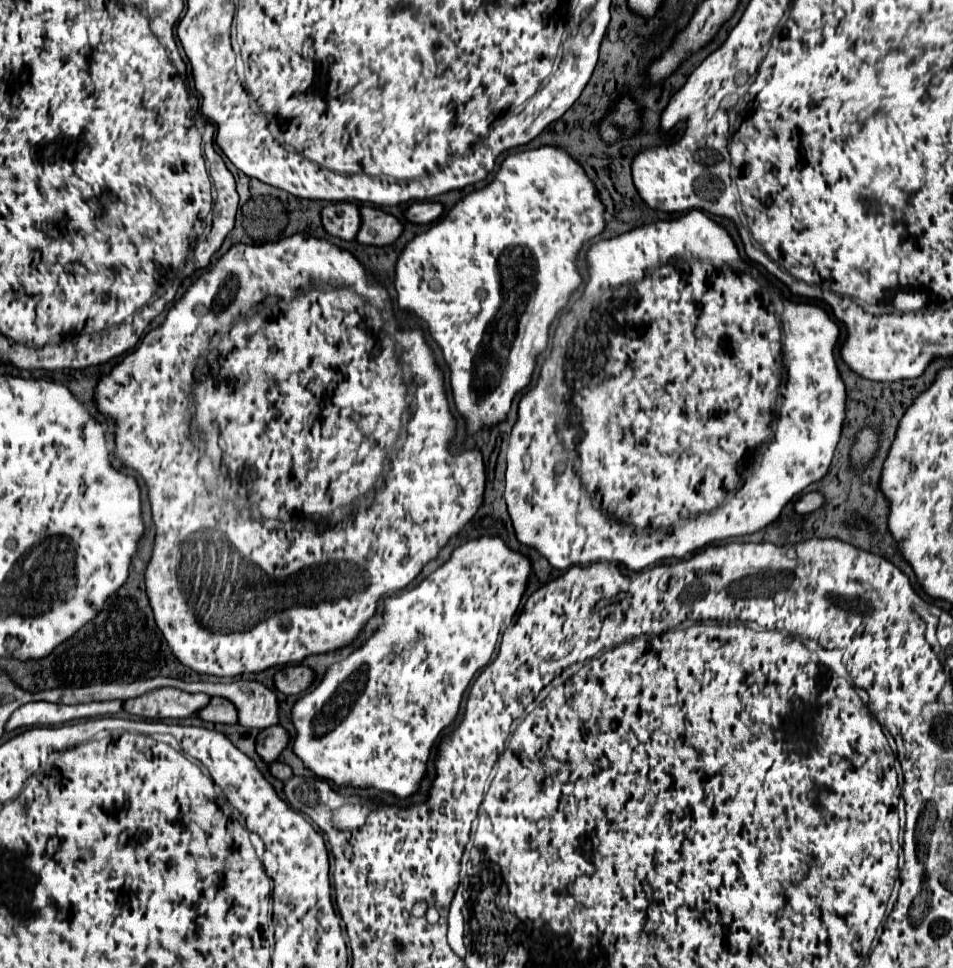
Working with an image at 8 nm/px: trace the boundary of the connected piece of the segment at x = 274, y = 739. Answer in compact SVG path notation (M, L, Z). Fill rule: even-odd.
M281 725L267 727L257 735L257 747L255 747L257 755L263 759L263 763L273 763L279 757L279 753L287 747L287 741L289 735Z

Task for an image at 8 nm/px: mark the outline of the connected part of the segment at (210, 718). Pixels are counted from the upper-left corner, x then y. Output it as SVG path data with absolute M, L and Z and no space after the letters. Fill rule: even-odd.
M211 697L209 705L205 705L197 717L207 723L237 723L235 707L221 697Z

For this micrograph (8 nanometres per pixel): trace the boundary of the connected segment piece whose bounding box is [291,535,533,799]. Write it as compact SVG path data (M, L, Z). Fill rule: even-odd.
M483 535L477 539L469 539L467 543L459 545L447 563L443 563L435 573L431 573L421 585L417 585L415 589L401 593L401 595L393 595L387 597L383 601L383 625L377 627L373 631L373 635L369 639L365 639L365 643L355 649L353 653L349 653L345 659L333 663L331 667L327 667L327 671L321 675L319 683L313 687L313 691L307 691L291 709L291 723L295 727L295 741L293 741L293 753L303 761L305 769L313 771L317 777L333 781L337 787L351 787L351 789L375 789L375 791L383 791L383 793L391 793L397 799L407 799L411 795L415 795L419 791L421 781L427 775L427 761L431 755L433 745L437 743L439 735L443 733L443 729L447 729L459 713L459 705L463 699L463 693L467 691L471 677L483 669L491 659L493 659L493 651L497 645L497 637L501 633L501 627L509 627L513 623L513 617L519 609L519 603L523 599L523 593L527 589L529 583L529 575L531 575L531 561L527 555L517 553L513 549L509 549L505 545L505 541L501 537L493 537L493 535Z

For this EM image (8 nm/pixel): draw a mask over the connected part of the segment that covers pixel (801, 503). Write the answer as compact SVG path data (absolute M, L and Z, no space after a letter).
M807 493L807 495L803 495L801 499L795 501L793 509L795 509L795 513L805 515L805 513L811 513L811 511L819 509L821 503L823 503L823 495L819 495L819 493Z

